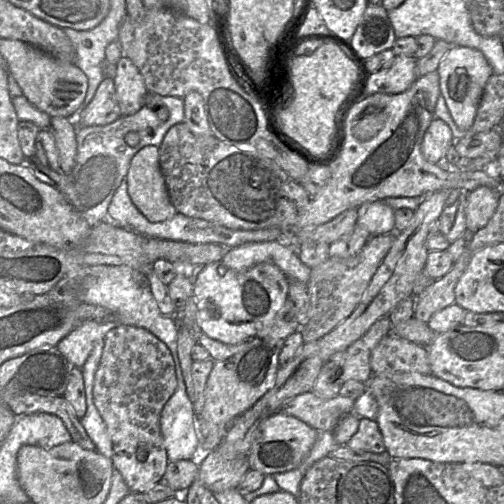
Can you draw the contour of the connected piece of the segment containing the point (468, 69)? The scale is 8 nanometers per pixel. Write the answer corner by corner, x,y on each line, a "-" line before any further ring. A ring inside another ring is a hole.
451,46
436,70
439,74
439,88
447,108
460,130
469,130
487,80
493,74
485,56
474,48

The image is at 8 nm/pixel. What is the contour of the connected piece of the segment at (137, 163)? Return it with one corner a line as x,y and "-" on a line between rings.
144,146
133,156
125,179
133,204
150,222
176,215
160,169
157,146

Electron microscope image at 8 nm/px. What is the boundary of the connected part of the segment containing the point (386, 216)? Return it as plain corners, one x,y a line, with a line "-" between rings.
384,201
366,202
357,208
358,227
364,227
372,236
395,232
394,209

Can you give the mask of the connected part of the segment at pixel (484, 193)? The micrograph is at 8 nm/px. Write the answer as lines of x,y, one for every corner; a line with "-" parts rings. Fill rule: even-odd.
487,186
477,187
467,195
465,206
466,230
473,233
486,226
494,214
500,190

